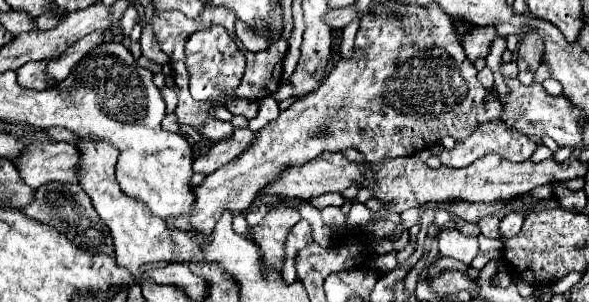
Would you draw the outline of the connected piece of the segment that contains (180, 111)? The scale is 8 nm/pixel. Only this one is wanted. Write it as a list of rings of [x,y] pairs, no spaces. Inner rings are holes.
[[[175,75],[175,87],[178,92],[178,108],[176,108],[176,118],[178,124],[190,126],[194,130],[200,130],[206,120],[210,118],[210,108],[212,106],[224,106],[226,102],[198,102],[192,100],[189,90],[189,77],[182,75]]]

